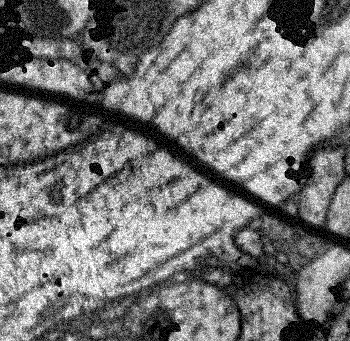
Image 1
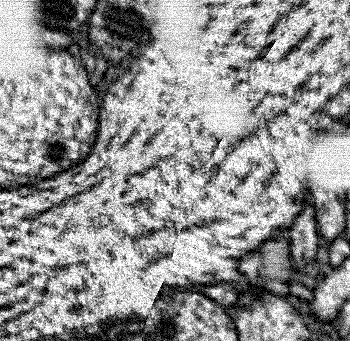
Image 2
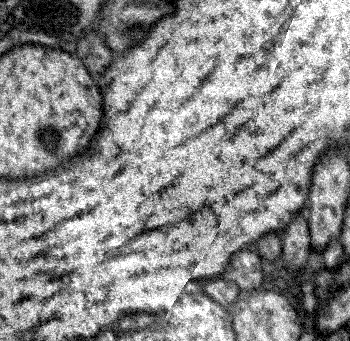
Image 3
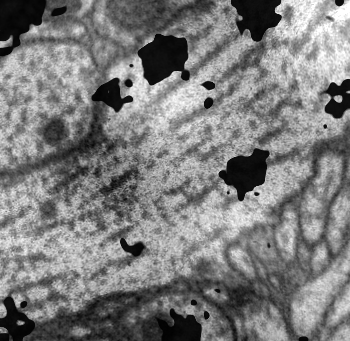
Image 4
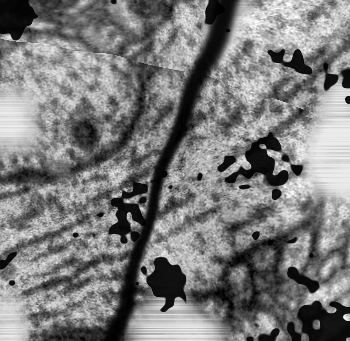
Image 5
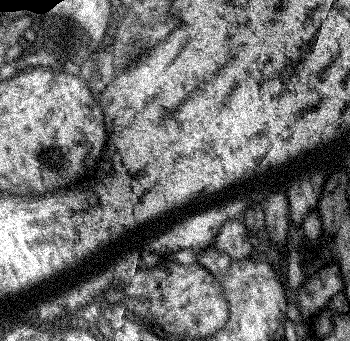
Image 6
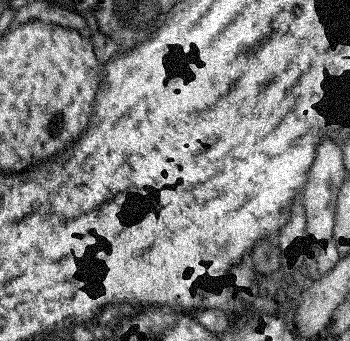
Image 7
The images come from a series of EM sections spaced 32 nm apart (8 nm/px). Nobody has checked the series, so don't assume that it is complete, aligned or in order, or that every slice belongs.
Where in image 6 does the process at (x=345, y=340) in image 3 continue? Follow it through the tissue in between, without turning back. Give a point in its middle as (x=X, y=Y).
(x=322, y=325)

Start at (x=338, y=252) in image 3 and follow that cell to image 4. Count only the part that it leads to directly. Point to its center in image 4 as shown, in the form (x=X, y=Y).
(x=321, y=256)

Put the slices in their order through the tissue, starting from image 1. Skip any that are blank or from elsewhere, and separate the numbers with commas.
1, 4, 7, 2, 5, 3, 6

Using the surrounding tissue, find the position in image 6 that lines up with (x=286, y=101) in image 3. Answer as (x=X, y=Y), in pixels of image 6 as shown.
(x=303, y=141)

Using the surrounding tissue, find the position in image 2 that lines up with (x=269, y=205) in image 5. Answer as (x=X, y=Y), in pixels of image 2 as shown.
(x=272, y=201)

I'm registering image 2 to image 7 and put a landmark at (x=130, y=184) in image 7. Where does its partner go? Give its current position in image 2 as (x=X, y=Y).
(x=126, y=202)

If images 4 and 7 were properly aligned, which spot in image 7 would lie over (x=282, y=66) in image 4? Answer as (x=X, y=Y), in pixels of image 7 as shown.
(x=287, y=61)

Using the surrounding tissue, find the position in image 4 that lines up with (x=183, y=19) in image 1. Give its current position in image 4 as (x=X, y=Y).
(x=185, y=17)

